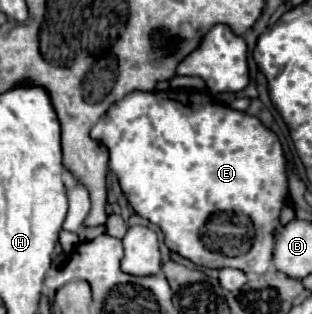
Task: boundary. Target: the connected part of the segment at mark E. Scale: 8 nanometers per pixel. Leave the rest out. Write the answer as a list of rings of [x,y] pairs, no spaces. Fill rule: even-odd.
[[[138,91],[114,103],[108,117],[102,117],[92,129],[92,137],[100,139],[110,149],[108,167],[118,175],[120,187],[134,213],[162,229],[164,243],[170,251],[190,259],[194,265],[216,269],[236,267],[244,273],[264,273],[272,265],[272,235],[278,227],[278,215],[288,195],[288,177],[278,137],[256,117],[214,103],[208,91]],[[222,241],[244,243],[244,249],[238,245],[222,245]]]

